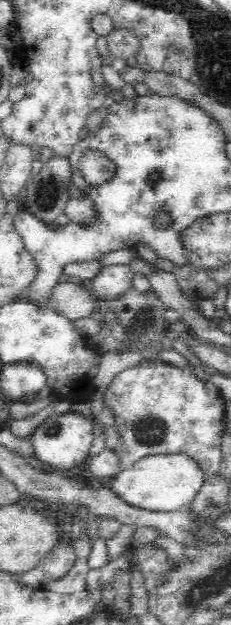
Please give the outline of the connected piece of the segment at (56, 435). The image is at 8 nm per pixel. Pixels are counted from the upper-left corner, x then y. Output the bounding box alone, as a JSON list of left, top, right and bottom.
[30,413,93,474]

